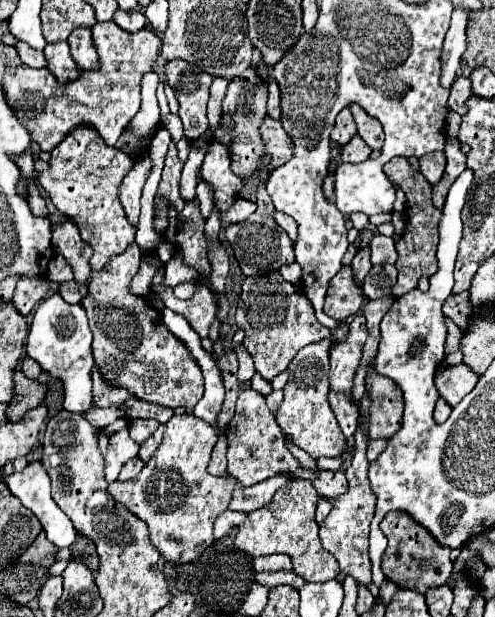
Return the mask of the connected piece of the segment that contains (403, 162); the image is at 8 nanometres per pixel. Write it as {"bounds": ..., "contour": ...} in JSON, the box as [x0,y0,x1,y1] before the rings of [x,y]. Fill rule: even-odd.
{"bounds":[383,158,441,298],"contour":[[[393,158],[389,160],[385,166],[383,166],[383,172],[385,176],[399,188],[405,192],[407,196],[407,204],[405,204],[405,210],[403,214],[407,216],[407,228],[401,236],[401,240],[397,242],[397,286],[393,288],[393,296],[399,298],[407,292],[411,292],[413,288],[417,288],[417,282],[421,276],[431,276],[435,270],[437,270],[437,258],[435,258],[435,252],[437,252],[437,224],[439,224],[439,216],[441,216],[441,210],[437,210],[433,204],[431,204],[431,184],[427,184],[423,180],[423,176],[409,164],[407,158]]]}

